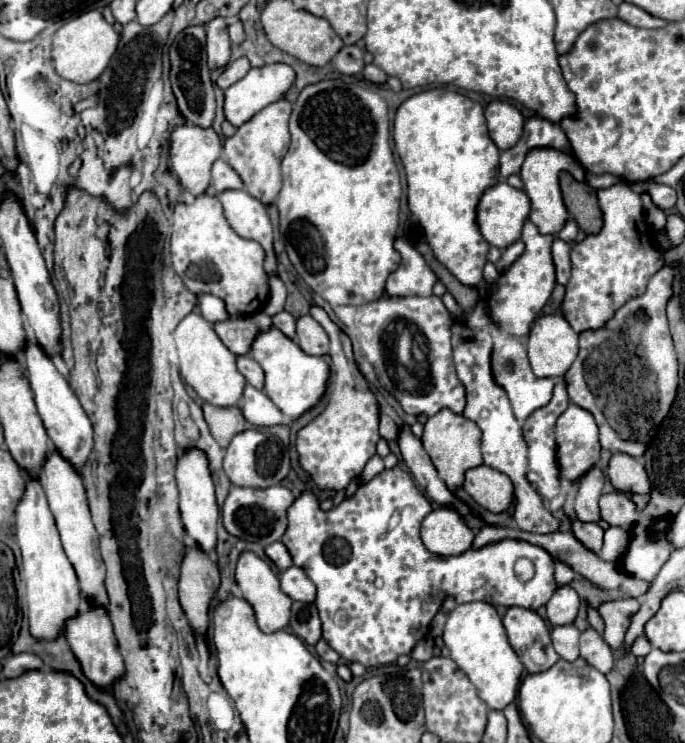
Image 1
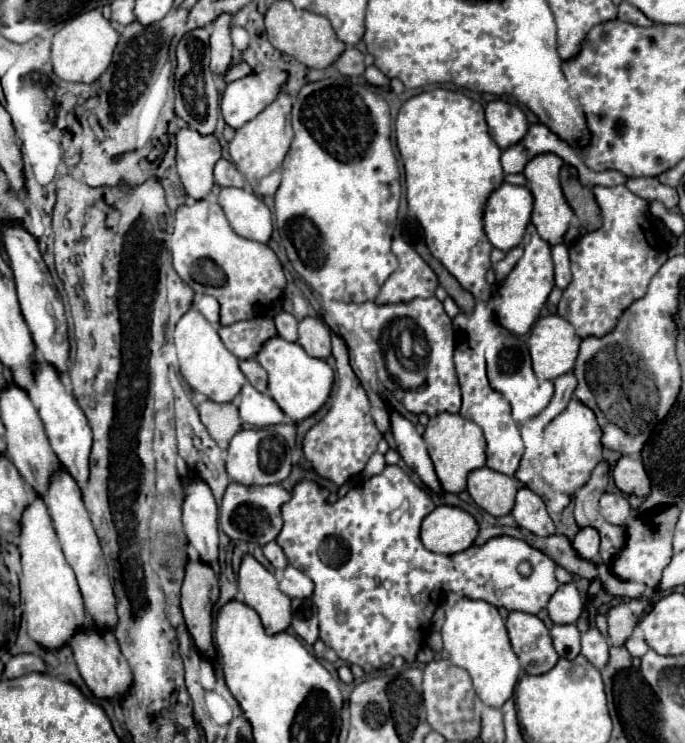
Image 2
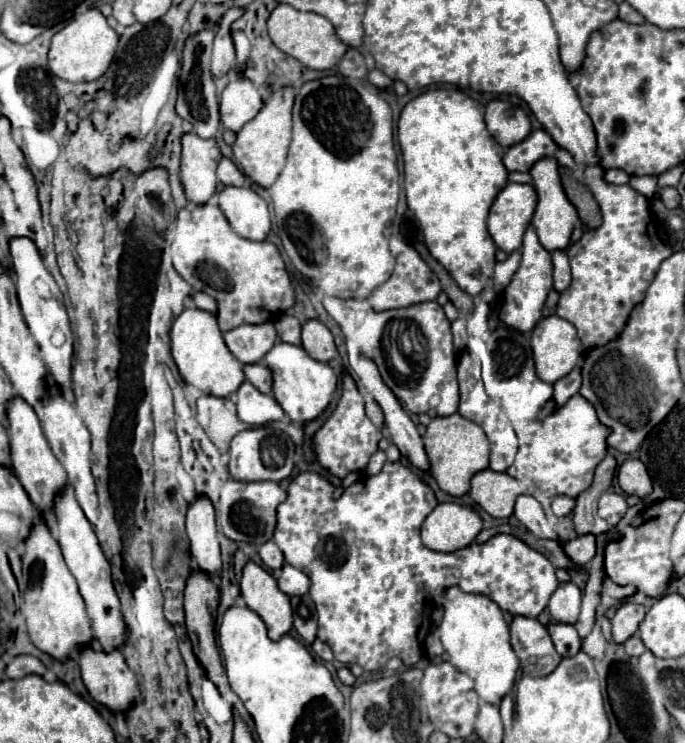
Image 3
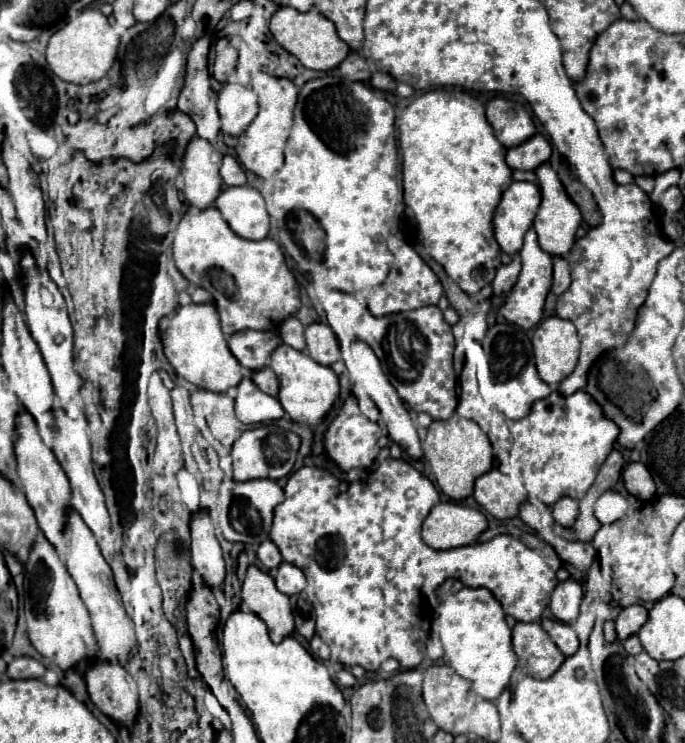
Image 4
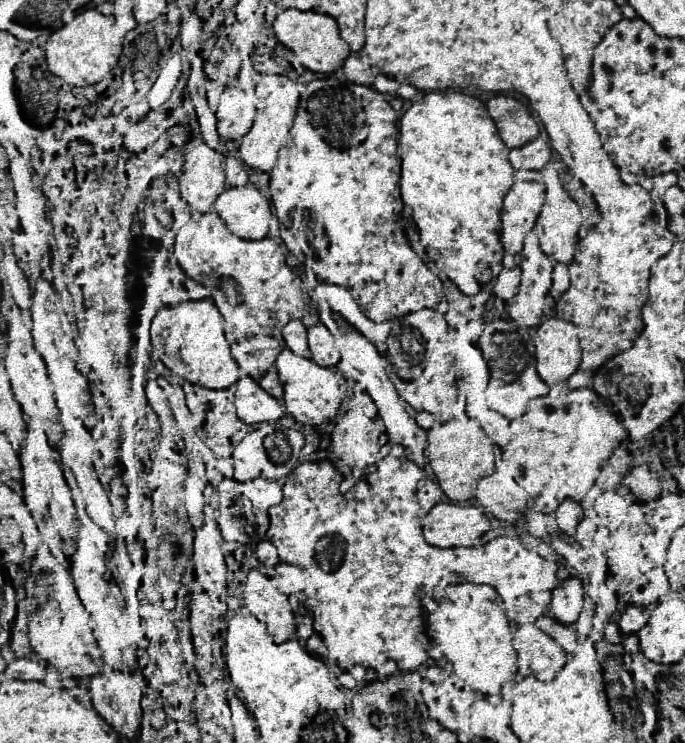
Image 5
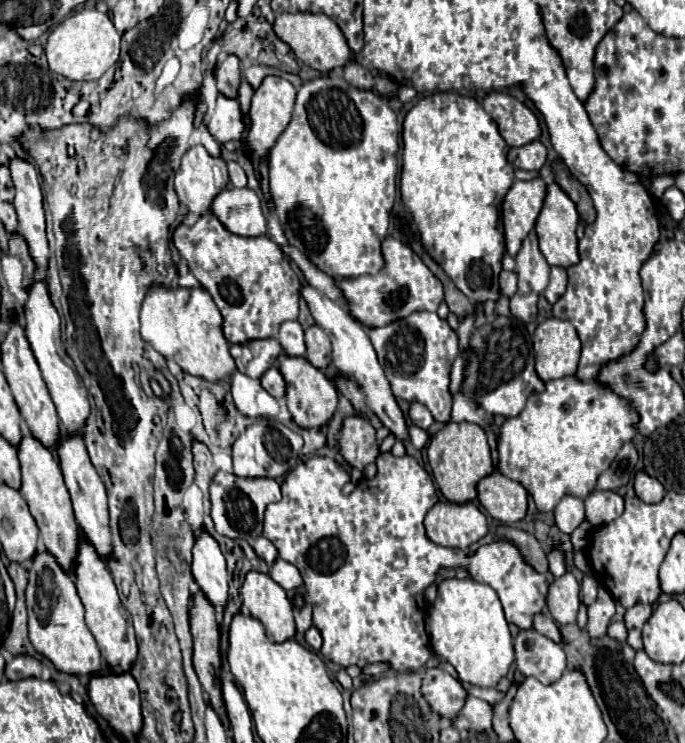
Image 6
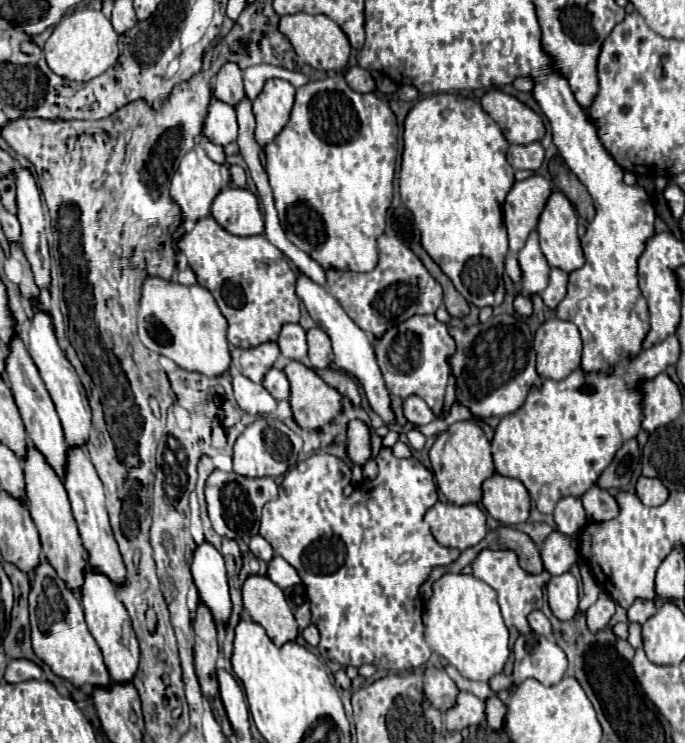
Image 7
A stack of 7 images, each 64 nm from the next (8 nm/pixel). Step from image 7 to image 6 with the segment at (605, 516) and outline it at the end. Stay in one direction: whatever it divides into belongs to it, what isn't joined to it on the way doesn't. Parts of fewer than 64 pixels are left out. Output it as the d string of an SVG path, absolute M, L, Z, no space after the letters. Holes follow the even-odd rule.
M594 490L584 500L586 522L592 528L600 528L612 520L616 520L624 512L624 498L616 492L600 492Z

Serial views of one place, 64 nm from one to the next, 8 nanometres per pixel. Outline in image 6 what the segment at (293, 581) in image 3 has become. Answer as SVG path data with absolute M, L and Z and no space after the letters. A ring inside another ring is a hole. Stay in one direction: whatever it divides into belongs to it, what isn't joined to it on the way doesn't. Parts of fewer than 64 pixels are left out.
M276 560L268 572L268 576L282 588L282 590L294 590L294 588L300 588L304 582L302 582L302 576L298 572L296 566L284 562L284 560Z

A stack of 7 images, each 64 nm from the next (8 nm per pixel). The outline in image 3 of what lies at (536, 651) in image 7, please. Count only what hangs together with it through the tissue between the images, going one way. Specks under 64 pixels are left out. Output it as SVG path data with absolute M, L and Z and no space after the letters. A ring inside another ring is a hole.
M514 616L510 636L512 648L526 676L546 676L560 664L562 656L554 650L546 626L542 626L536 618Z

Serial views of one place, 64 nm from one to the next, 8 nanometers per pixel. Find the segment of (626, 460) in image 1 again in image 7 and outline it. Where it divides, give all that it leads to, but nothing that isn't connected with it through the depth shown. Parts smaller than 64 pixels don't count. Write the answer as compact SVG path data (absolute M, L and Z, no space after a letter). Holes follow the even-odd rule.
M646 476L638 478L636 494L642 500L642 504L646 504L646 506L660 506L668 498L668 490L658 478L646 478Z

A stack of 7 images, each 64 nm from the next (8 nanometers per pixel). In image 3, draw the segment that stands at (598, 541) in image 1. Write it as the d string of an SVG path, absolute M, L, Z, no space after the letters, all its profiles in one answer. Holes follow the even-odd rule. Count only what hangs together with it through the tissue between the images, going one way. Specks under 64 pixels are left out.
M584 534L584 536L576 536L570 542L562 544L566 554L570 556L572 562L576 562L578 566L586 566L594 556L596 556L596 536L592 534Z

